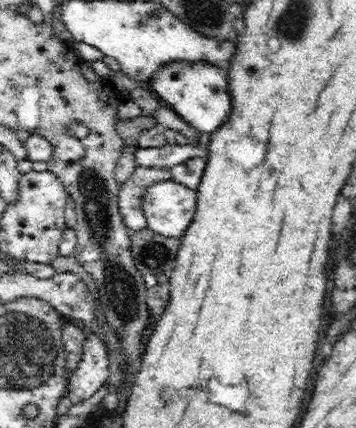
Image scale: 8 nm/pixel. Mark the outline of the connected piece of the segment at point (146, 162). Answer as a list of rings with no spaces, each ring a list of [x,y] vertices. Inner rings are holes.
[[[202,141],[198,145],[165,144],[163,147],[138,148],[134,151],[134,160],[139,167],[162,167],[171,169],[174,165],[183,163],[192,157],[205,158],[208,154],[207,143]]]

